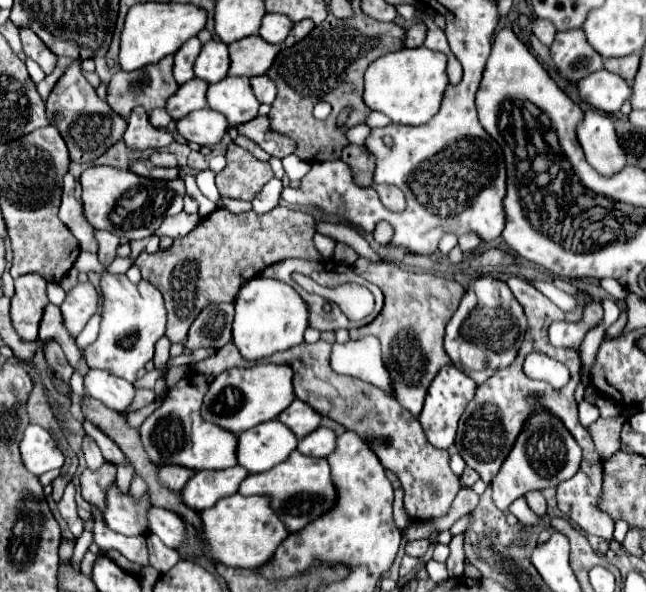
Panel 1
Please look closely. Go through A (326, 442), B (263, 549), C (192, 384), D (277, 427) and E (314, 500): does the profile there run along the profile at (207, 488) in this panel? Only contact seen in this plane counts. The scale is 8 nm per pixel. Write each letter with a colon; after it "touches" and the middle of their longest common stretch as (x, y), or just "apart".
A: apart
B: touches (217, 501)
C: touches (217, 469)
D: touches (243, 468)
E: touches (241, 482)

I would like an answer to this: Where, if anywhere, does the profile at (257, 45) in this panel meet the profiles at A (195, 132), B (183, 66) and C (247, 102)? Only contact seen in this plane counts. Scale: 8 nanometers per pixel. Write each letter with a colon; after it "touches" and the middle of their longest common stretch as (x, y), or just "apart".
A: apart
B: apart
C: touches (239, 75)

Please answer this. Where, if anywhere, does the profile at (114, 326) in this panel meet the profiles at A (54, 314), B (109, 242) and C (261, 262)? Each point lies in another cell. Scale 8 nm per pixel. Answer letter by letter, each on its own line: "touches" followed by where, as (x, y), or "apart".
A: touches (86, 362)
B: touches (100, 260)
C: touches (163, 301)

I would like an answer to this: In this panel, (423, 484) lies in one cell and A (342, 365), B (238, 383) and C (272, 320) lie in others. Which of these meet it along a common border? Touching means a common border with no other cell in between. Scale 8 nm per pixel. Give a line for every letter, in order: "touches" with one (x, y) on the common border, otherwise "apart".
A: touches (362, 380)
B: touches (290, 368)
C: touches (282, 350)

